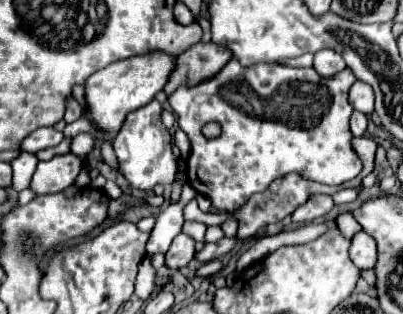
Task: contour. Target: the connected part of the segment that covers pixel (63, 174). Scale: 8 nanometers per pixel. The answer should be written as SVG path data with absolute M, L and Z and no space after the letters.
M63 154L47 162L39 162L29 188L35 190L37 194L65 190L77 180L77 176L81 174L81 168L83 168L83 160L75 154Z

